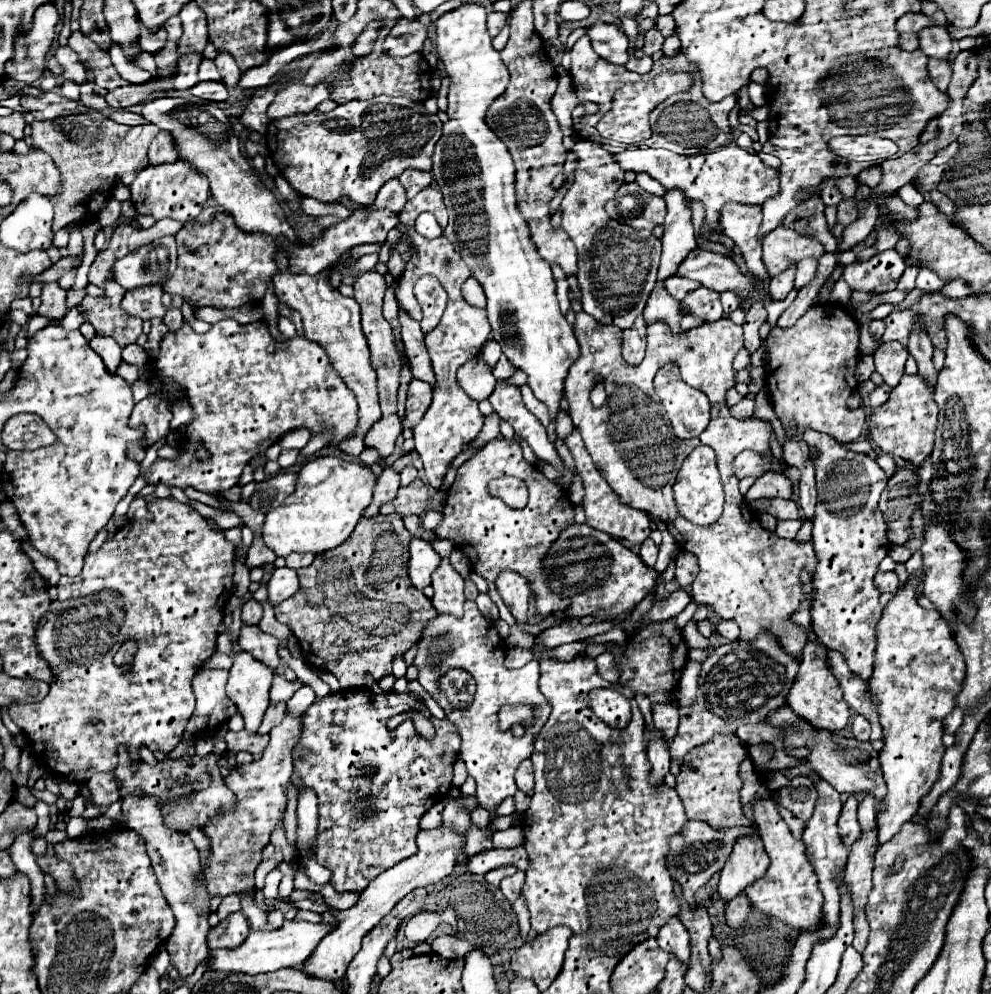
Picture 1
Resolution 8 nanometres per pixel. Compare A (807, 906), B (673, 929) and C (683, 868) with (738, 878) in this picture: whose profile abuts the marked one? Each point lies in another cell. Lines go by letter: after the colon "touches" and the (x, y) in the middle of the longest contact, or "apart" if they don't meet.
A: touches (769, 865)
B: apart
C: touches (733, 847)

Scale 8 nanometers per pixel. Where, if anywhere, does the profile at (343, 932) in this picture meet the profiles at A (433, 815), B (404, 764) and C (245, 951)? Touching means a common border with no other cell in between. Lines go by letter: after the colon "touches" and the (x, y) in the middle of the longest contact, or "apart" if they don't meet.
A: touches (431, 828)
B: touches (394, 864)
C: touches (318, 944)

